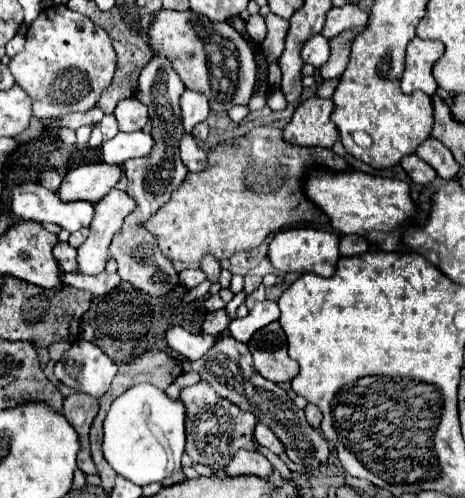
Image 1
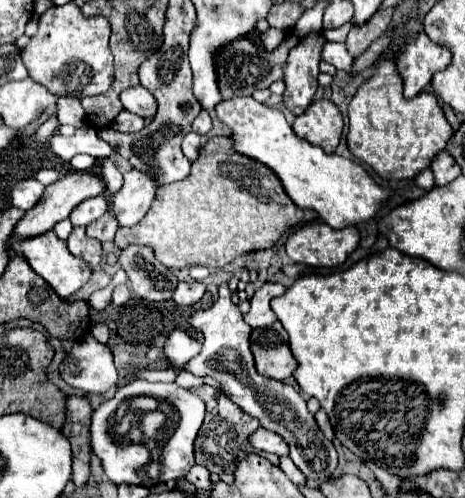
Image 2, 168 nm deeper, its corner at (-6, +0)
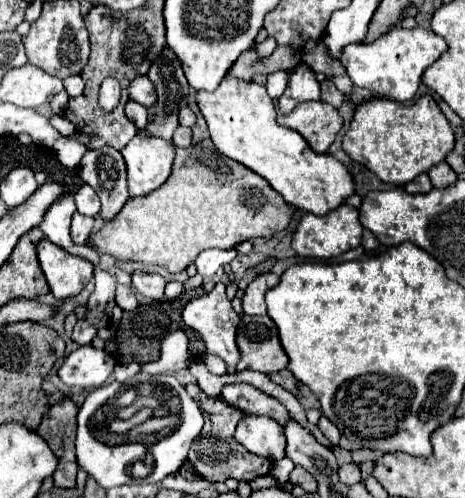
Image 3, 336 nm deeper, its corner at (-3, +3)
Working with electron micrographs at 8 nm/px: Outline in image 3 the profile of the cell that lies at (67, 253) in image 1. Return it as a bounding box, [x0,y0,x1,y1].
[71,214,93,244]

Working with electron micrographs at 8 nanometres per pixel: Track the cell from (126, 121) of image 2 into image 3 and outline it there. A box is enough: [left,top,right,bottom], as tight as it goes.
[125,100,147,128]

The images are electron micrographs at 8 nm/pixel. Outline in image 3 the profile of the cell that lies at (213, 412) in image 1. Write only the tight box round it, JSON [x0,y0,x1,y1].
[189,386,273,482]

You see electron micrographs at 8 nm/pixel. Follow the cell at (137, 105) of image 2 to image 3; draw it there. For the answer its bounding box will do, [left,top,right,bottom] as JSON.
[127,76,157,108]

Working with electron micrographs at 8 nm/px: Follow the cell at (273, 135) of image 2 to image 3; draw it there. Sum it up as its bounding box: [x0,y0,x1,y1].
[197,76,355,216]

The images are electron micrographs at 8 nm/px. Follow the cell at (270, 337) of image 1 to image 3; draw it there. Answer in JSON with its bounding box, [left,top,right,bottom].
[239,316,289,374]

